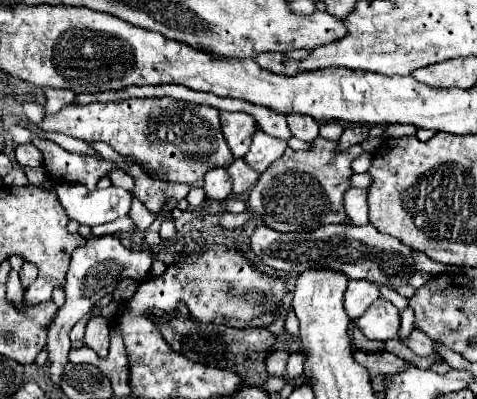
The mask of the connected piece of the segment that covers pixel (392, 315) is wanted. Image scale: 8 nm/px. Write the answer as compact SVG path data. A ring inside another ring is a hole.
M377 298L367 312L355 320L355 326L369 340L391 340L399 334L399 310L385 298Z

